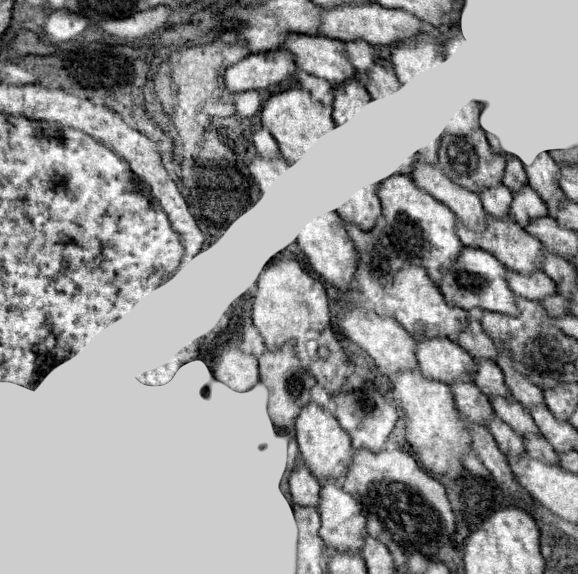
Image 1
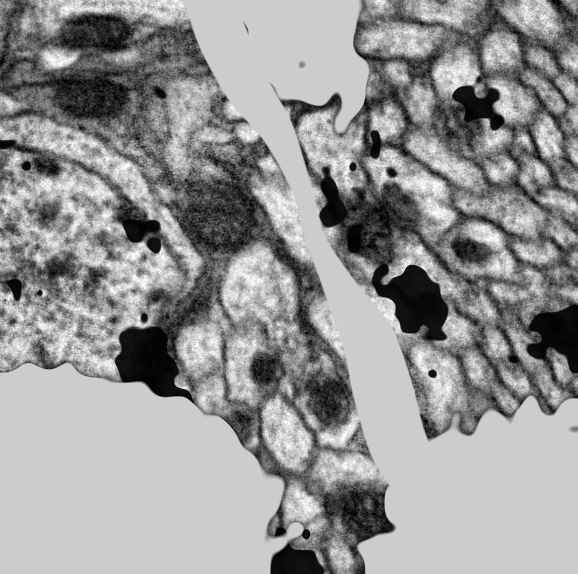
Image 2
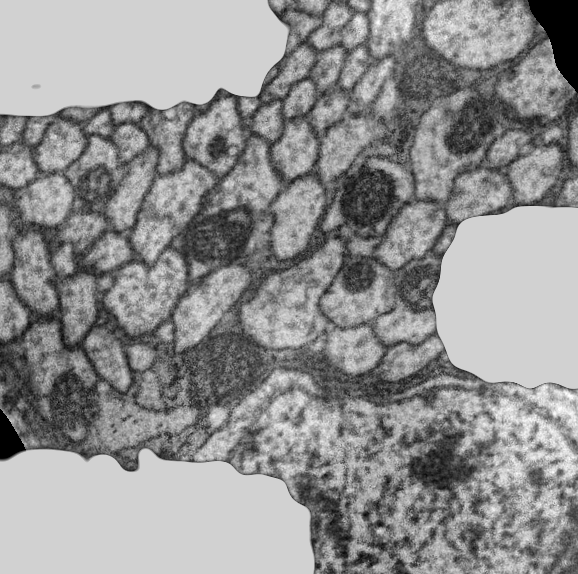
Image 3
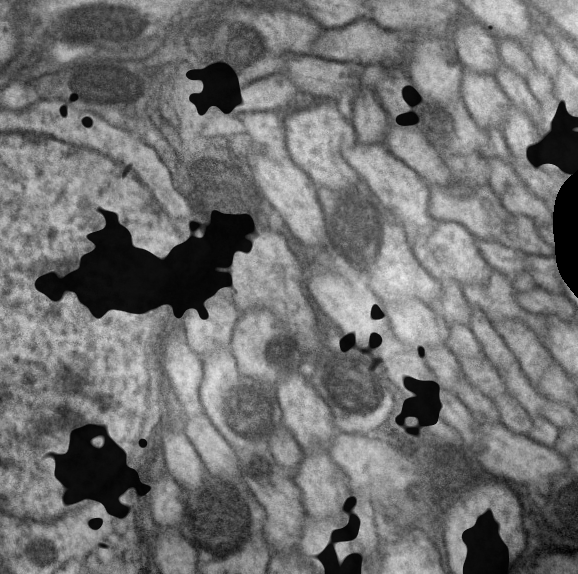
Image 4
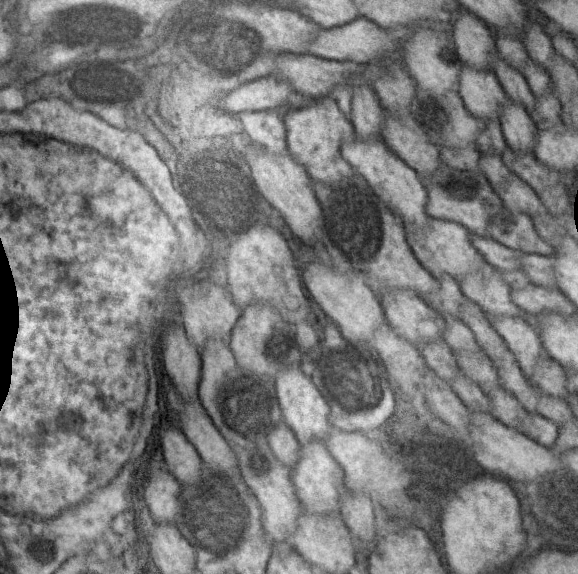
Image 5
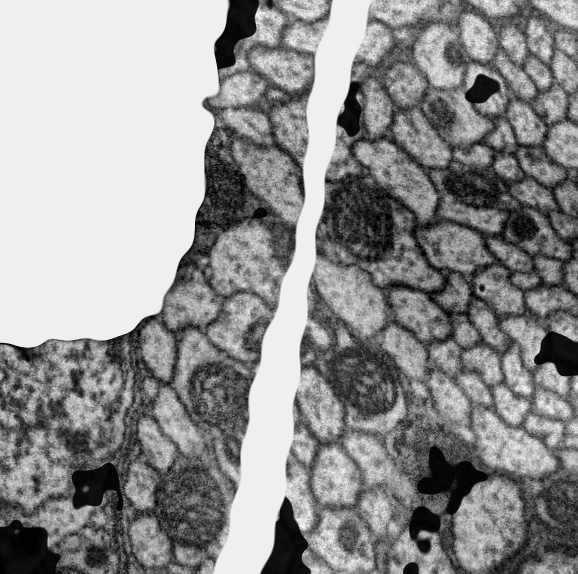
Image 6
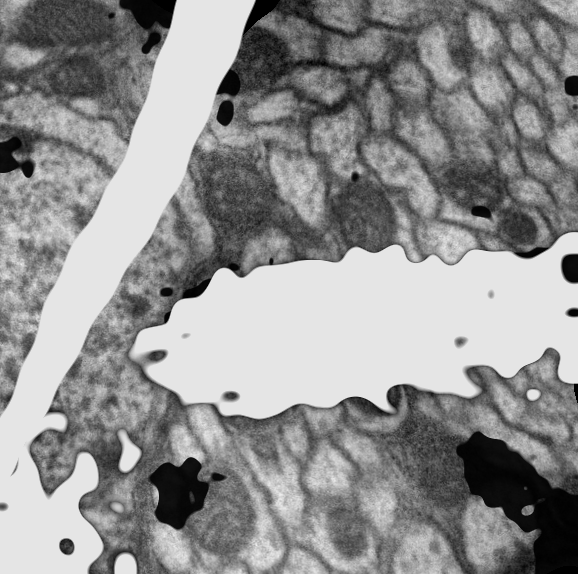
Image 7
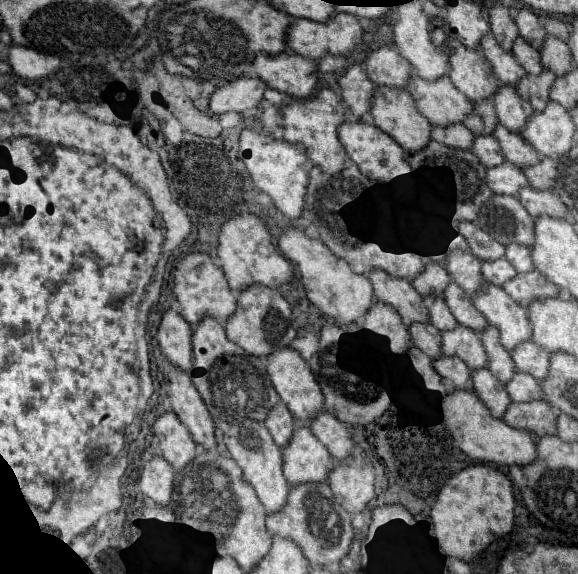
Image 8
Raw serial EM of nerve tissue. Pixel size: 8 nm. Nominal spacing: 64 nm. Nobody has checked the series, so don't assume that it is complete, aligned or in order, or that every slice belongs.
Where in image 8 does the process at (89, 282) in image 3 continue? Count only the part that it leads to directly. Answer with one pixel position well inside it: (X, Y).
(291, 74)

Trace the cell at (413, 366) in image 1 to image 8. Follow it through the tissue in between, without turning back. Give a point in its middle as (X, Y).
(329, 282)

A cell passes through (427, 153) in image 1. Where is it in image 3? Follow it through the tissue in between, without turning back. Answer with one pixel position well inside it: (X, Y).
(82, 228)

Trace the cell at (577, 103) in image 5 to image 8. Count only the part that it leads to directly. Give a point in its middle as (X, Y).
(573, 86)

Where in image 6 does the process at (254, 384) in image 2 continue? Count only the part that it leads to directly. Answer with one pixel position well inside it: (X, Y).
(245, 330)

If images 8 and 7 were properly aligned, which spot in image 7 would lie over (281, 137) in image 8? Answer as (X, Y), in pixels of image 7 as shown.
(305, 146)

